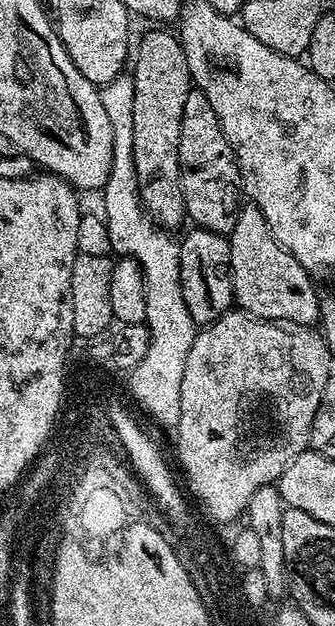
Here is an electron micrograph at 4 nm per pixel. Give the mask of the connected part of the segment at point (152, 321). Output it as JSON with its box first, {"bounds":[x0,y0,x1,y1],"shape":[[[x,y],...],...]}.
{"bounds":[100,71,196,431],"shape":[[[123,71],[101,86],[100,92],[108,123],[112,123],[112,167],[100,190],[101,212],[111,250],[119,258],[131,257],[140,263],[147,297],[144,324],[150,329],[150,342],[148,351],[144,351],[144,359],[129,370],[130,393],[138,400],[140,408],[147,409],[164,428],[174,431],[180,423],[180,383],[184,380],[184,363],[188,363],[188,351],[192,351],[196,332],[192,315],[188,315],[188,307],[184,303],[183,287],[180,286],[179,242],[147,216],[138,194],[136,163],[132,155],[133,76]]]}

